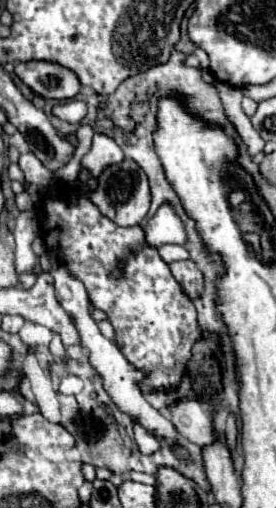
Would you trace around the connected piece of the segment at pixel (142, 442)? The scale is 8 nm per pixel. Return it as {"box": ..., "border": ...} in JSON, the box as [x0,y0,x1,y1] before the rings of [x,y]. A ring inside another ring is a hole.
{"box":[135,422,161,454],"border":[[[135,422],[135,440],[137,440],[137,446],[143,454],[153,454],[155,450],[161,448],[161,440],[155,438],[151,432],[147,432],[143,426],[139,426]]]}

